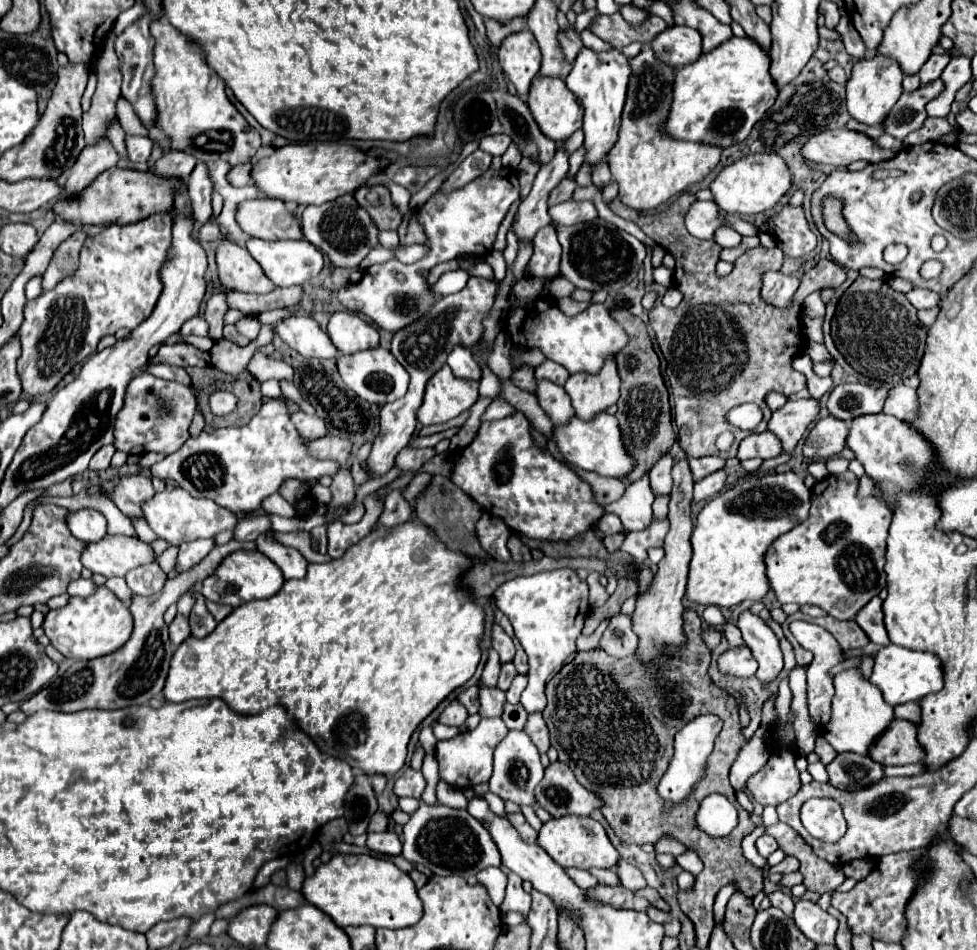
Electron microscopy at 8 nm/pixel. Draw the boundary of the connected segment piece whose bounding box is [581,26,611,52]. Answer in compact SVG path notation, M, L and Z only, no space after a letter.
M587 26L587 28L581 32L581 38L583 38L583 44L585 44L587 48L591 48L591 50L601 52L601 50L609 50L609 48L611 48L611 46L609 46L607 42L603 42L599 36L591 34L591 26Z

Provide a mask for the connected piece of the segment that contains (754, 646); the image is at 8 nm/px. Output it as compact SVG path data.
M745 610L739 616L737 626L739 626L749 650L753 652L755 660L759 662L759 670L755 674L757 680L761 684L771 684L783 670L783 654L779 648L779 640L765 626L765 622L759 616L751 614L749 610Z

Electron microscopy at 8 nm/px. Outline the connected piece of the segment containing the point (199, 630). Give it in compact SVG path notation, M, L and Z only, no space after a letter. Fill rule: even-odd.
M203 598L197 600L197 604L195 604L193 612L191 612L189 622L191 622L191 634L193 634L193 636L209 634L209 632L213 632L215 626L217 626L215 618L207 612L207 608L205 608L205 600L203 600Z

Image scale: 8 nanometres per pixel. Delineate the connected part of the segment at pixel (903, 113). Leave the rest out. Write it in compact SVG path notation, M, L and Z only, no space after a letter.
M939 78L929 84L923 84L913 92L905 92L897 100L893 110L887 114L887 118L883 120L883 130L895 136L897 140L903 140L909 132L923 126L927 118L927 112L925 112L927 102L939 96L941 92L943 92L943 82Z

